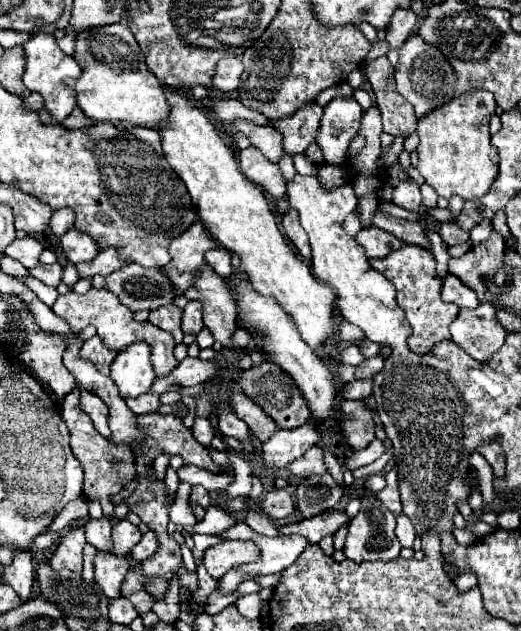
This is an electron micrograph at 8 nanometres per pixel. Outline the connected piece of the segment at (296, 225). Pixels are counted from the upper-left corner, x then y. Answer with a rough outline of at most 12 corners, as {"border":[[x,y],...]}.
{"border":[[294,208],[288,210],[284,226],[290,242],[304,260],[312,258],[308,234],[300,226]]}

